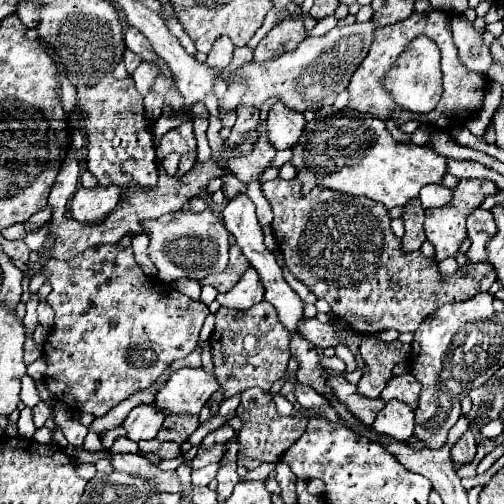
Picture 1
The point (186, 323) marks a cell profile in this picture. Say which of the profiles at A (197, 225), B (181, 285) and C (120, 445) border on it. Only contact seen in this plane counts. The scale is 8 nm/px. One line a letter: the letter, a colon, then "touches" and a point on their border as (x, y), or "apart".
A: touches (163, 282)
B: touches (184, 294)
C: apart

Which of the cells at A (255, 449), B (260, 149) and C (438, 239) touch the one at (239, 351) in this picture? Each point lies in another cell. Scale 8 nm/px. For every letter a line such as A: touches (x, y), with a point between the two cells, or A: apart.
A: touches (257, 388)
B: apart
C: apart

